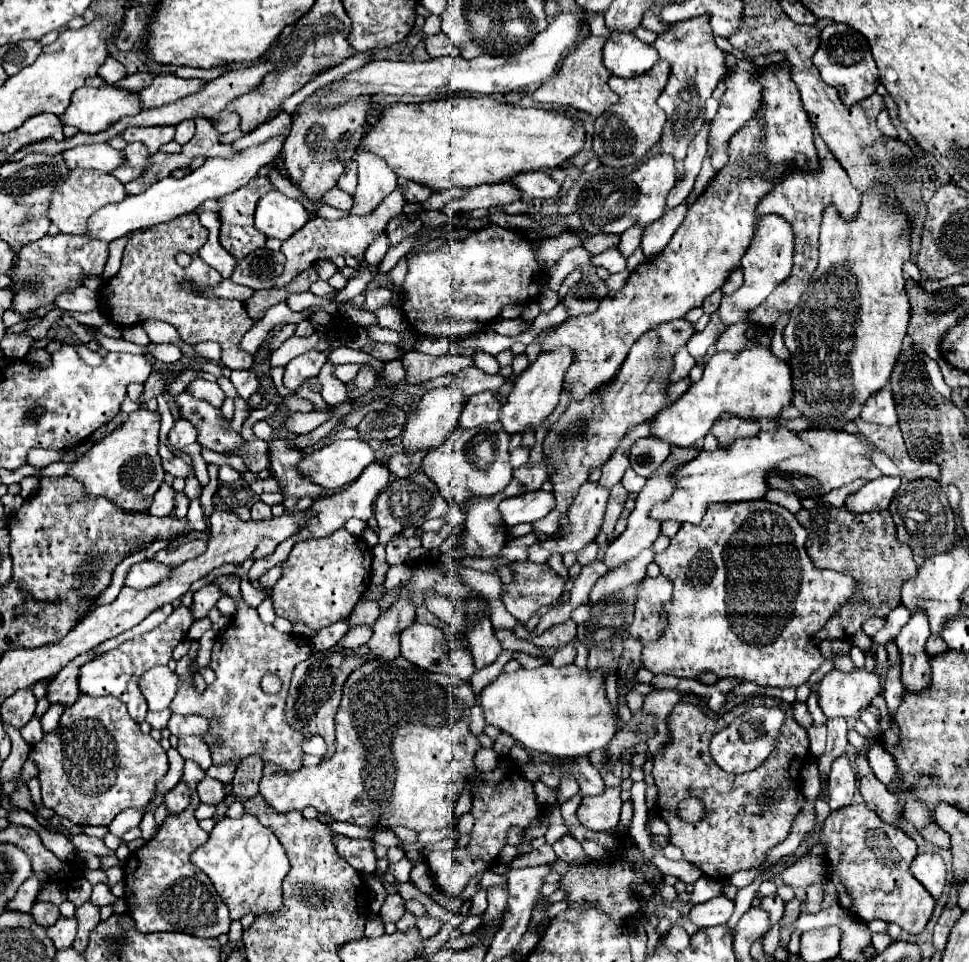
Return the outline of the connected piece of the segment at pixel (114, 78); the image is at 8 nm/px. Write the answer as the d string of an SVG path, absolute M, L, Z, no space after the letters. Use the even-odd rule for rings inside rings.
M108 58L108 62L104 64L104 68L100 68L98 76L102 76L102 78L104 78L108 84L116 84L118 80L126 78L126 68L124 68L124 66L122 66L118 60Z

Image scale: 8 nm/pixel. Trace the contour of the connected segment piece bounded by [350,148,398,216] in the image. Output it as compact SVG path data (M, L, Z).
M366 148L358 150L356 162L358 162L358 186L354 194L356 204L352 206L350 212L364 216L368 212L374 212L380 200L384 200L384 196L388 196L388 192L392 192L392 188L398 186L398 178L380 156L372 154Z

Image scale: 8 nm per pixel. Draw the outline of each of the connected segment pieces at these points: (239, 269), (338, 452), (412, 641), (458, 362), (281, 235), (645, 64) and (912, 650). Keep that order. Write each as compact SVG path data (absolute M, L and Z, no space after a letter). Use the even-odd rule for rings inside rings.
M268 248L254 250L244 260L240 260L236 264L230 280L234 284L242 284L242 286L248 286L252 290L272 288L276 278L282 272L282 266L284 266L282 252L272 252Z
M336 440L304 456L298 468L314 484L336 490L356 480L356 476L372 462L376 462L374 450L364 440Z
M414 622L408 628L402 630L400 634L400 642L402 642L402 656L406 660L412 660L412 664L428 670L428 672L442 672L448 676L460 676L460 680L470 680L470 676L474 674L474 660L472 654L458 646L456 642L450 642L444 634L442 628L432 626L432 624L422 624L422 622Z
M412 350L404 354L402 364L406 368L406 384L416 384L442 374L456 374L474 366L474 360L470 356L430 356Z
M272 190L260 198L260 212L266 218L276 216L276 226L256 226L256 228L266 236L272 236L278 240L288 240L310 220L310 214L300 204L300 200L288 198L278 190Z
M612 32L602 50L604 66L620 76L620 78L634 78L648 72L656 60L656 48L640 42L634 34L628 32Z
M912 614L896 636L896 646L902 658L902 682L906 690L918 692L930 684L930 664L924 644L930 636L928 616Z

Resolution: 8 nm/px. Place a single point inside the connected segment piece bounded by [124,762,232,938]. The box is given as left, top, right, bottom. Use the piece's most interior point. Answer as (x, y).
(165, 892)

